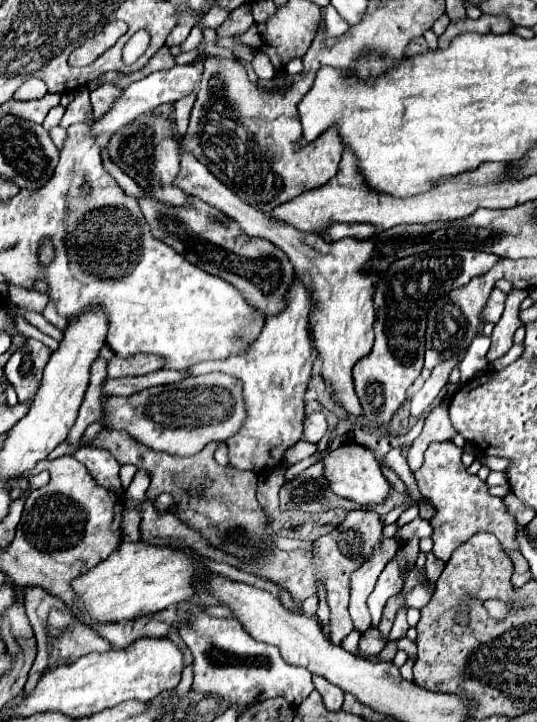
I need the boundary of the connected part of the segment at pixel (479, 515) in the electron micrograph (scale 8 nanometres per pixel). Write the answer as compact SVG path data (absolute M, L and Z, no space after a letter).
M452 441L446 443L430 443L430 447L424 453L424 463L414 473L414 479L418 483L418 491L424 495L426 501L430 501L436 509L436 515L430 519L430 525L434 529L432 541L434 541L434 555L442 559L444 563L450 559L450 555L460 547L460 543L466 543L472 535L480 531L494 533L500 541L500 547L504 553L518 551L518 533L520 527L508 507L502 499L492 497L488 493L488 487L484 481L478 479L478 475L470 475L466 467L460 461L462 449L456 447Z

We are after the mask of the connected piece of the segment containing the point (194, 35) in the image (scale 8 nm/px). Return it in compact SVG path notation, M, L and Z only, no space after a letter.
M192 29L190 35L188 35L188 39L186 39L186 43L182 43L180 49L182 49L182 51L192 51L192 49L196 49L196 47L202 43L202 39L204 39L202 29Z

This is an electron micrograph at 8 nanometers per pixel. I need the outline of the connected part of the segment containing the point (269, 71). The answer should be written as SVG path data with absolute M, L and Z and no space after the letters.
M256 53L256 57L252 59L252 67L260 79L272 79L276 75L270 59L264 53Z

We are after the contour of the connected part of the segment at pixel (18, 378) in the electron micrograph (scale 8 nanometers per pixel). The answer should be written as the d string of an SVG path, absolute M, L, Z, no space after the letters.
M28 339L24 343L24 347L20 347L10 361L4 367L6 379L10 381L10 385L16 389L18 393L18 401L26 401L32 399L40 387L40 379L42 379L42 369L50 357L50 349L36 341L36 339Z

